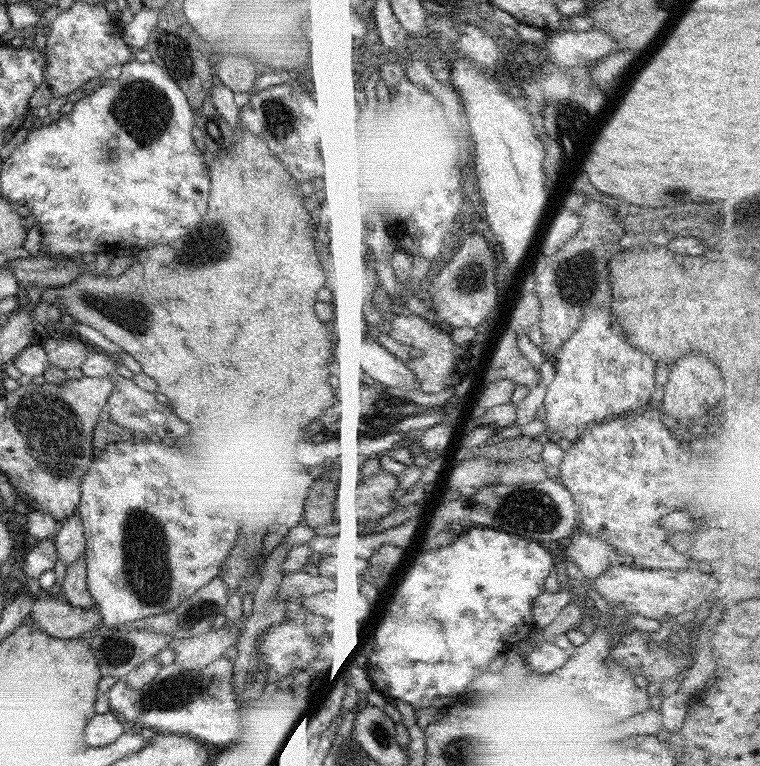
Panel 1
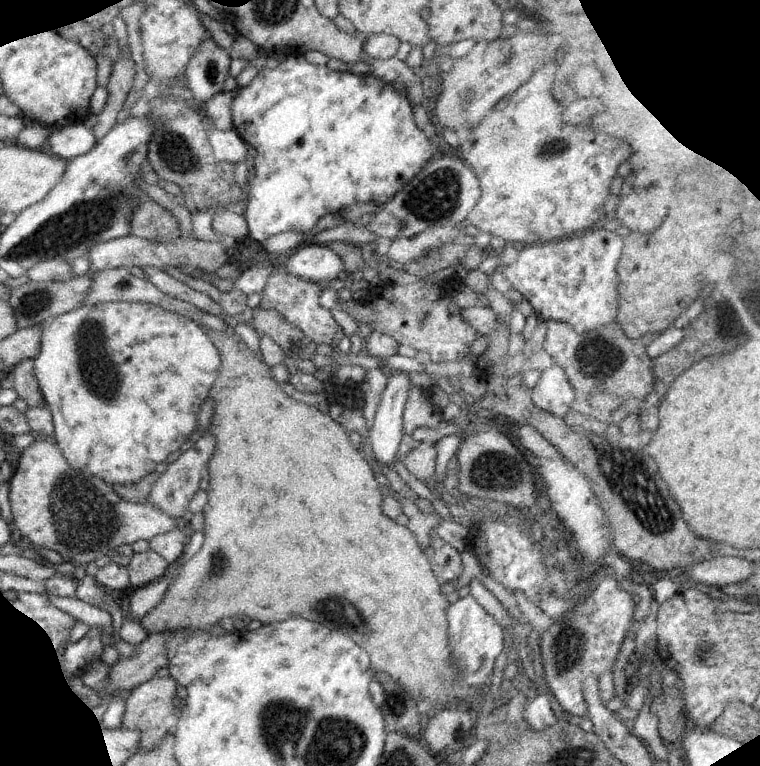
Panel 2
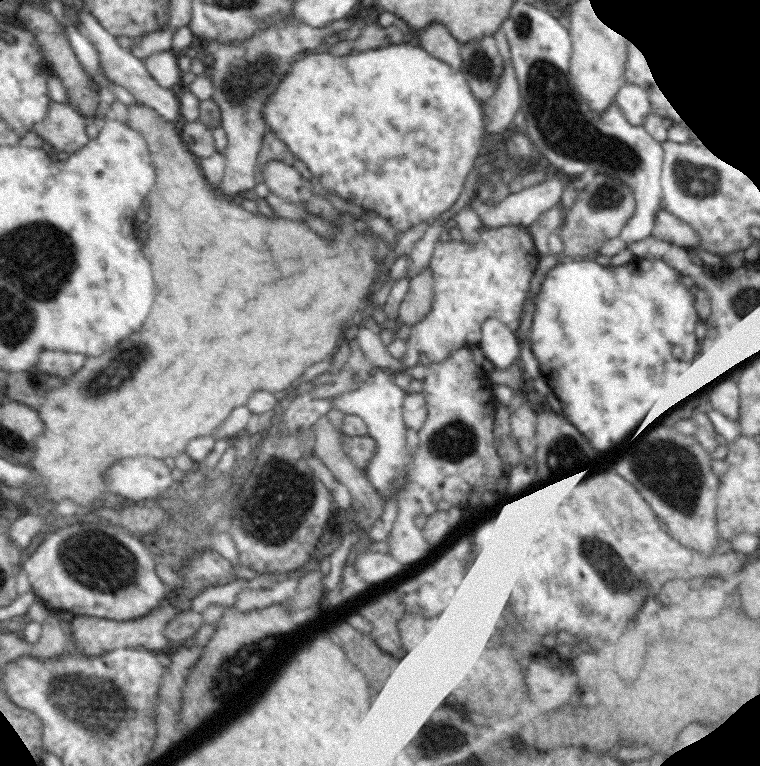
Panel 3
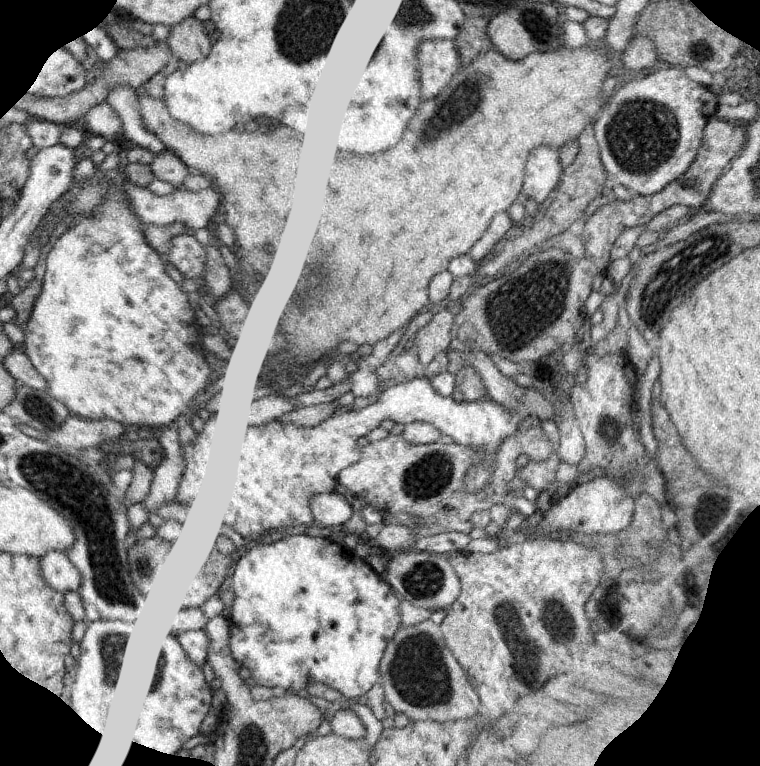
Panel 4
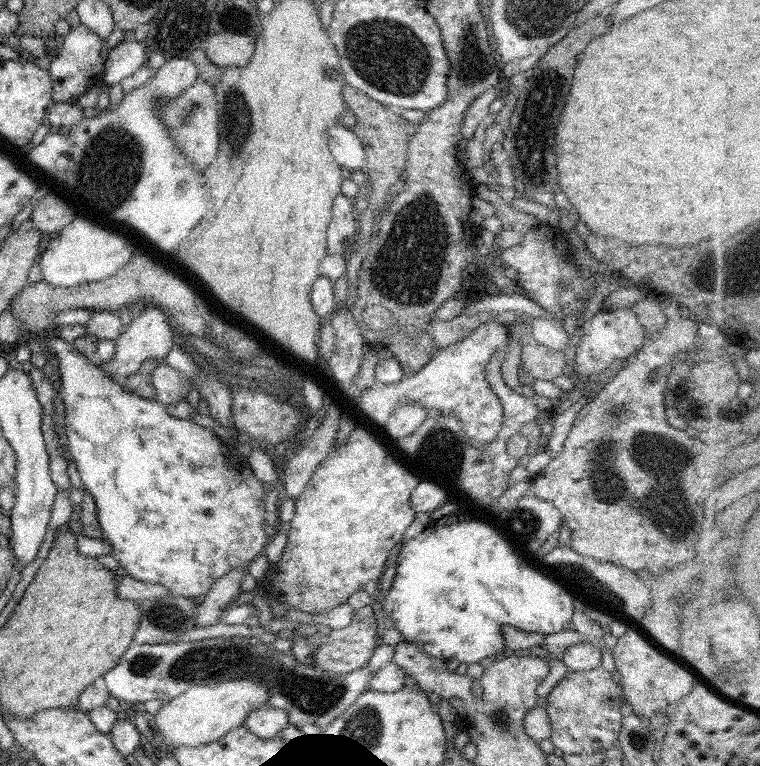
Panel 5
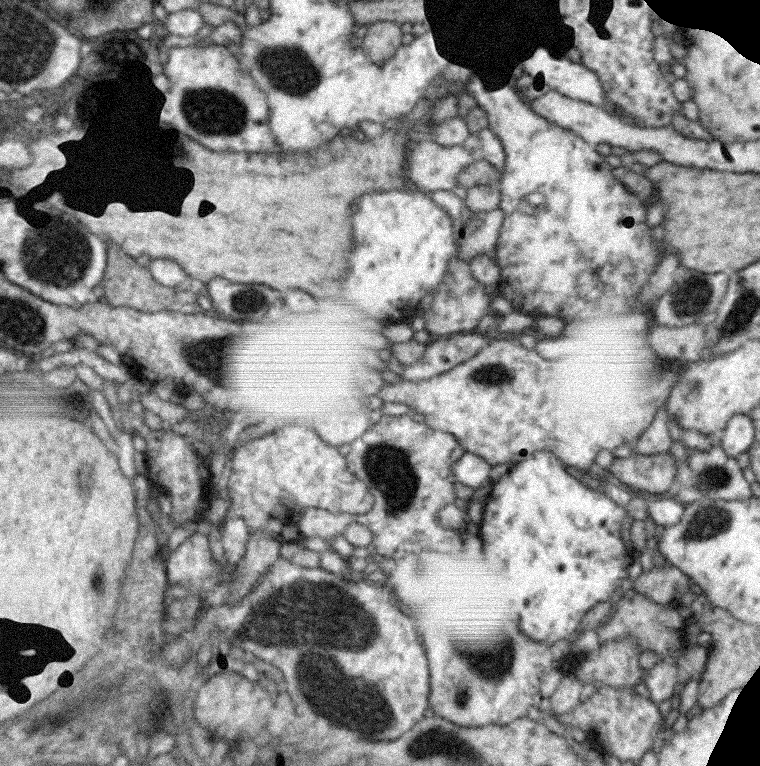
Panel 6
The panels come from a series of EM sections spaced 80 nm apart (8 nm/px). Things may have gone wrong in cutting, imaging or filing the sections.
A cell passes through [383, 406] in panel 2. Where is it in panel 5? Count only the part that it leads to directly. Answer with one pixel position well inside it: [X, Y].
[350, 519]

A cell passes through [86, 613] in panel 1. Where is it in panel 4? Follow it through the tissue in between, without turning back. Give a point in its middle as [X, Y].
[16, 365]

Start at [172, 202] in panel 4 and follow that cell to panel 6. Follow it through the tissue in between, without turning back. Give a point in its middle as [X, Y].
[431, 166]

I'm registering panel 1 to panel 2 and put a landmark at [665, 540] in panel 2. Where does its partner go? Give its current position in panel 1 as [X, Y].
[567, 90]

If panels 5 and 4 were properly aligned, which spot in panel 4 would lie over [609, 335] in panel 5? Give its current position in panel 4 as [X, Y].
[610, 500]

